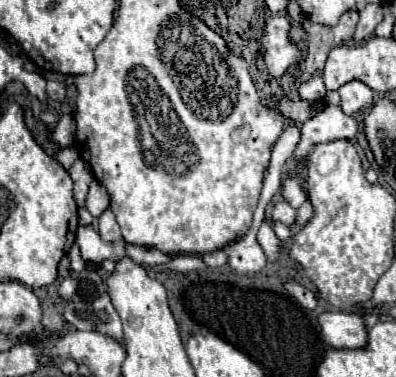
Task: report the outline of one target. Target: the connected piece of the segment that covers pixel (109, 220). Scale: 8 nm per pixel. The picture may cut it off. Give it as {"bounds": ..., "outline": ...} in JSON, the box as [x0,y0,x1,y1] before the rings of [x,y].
{"bounds":[98,208,122,242],"outline":[[[110,208],[104,210],[104,214],[98,218],[98,232],[100,232],[100,236],[106,242],[122,240],[122,234],[120,234],[120,228],[118,228],[118,222],[116,222],[116,216],[114,216],[114,212]]]}

